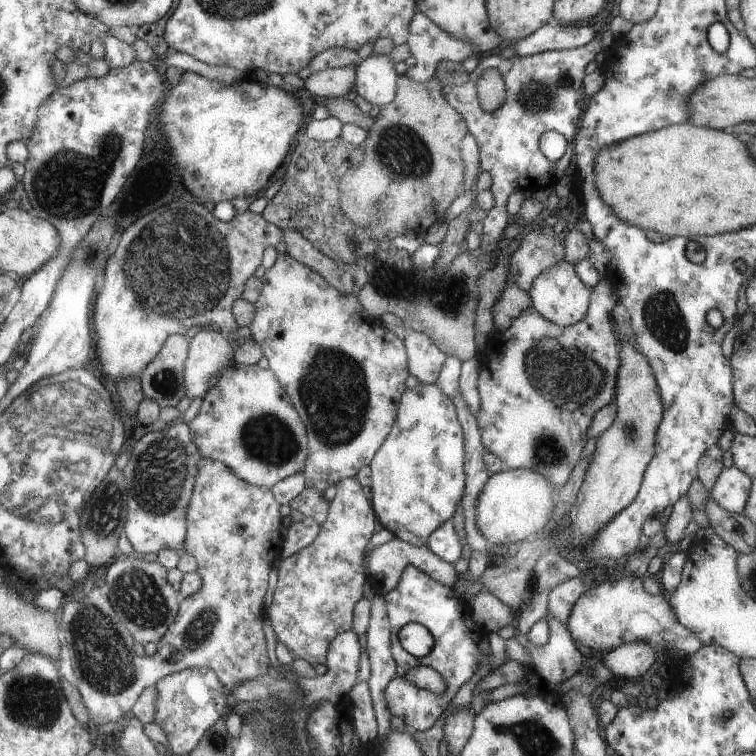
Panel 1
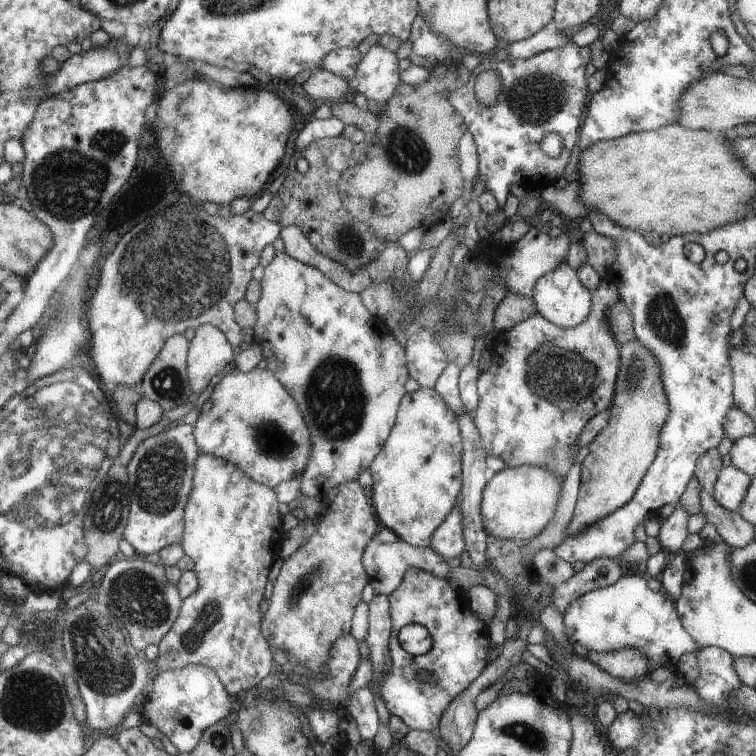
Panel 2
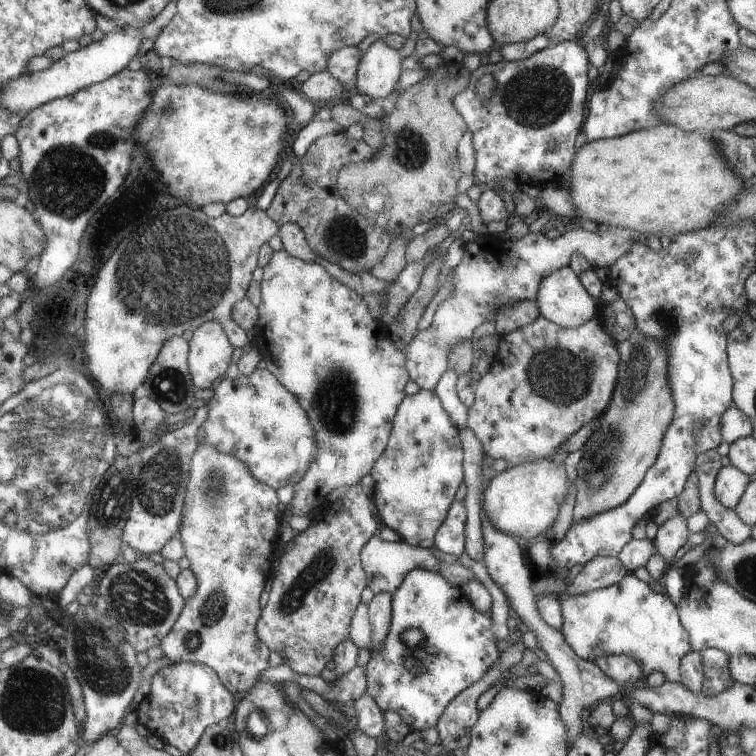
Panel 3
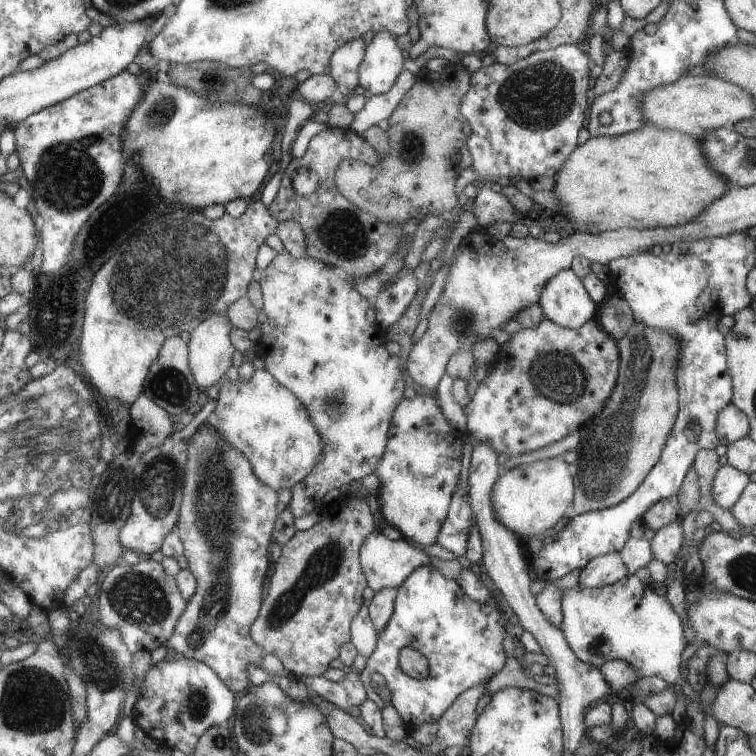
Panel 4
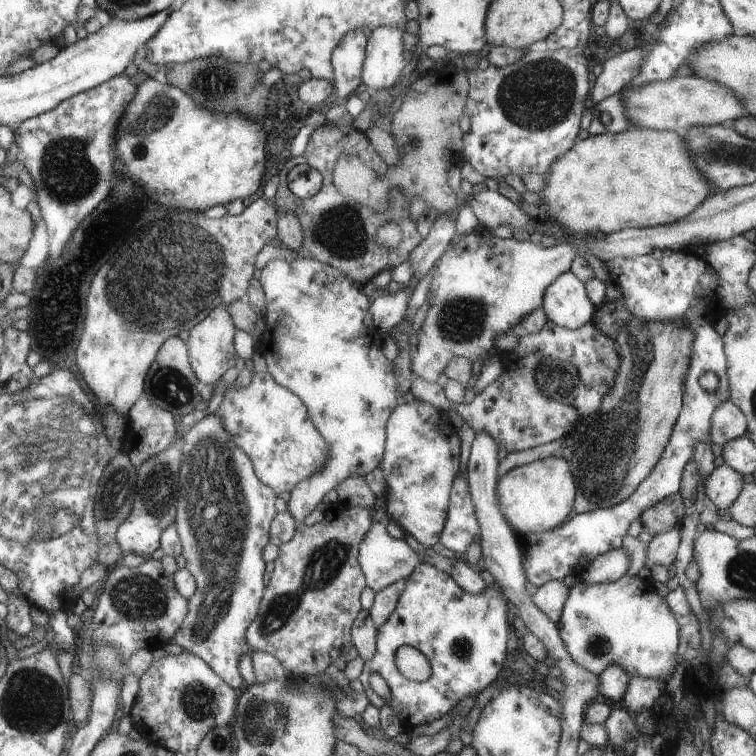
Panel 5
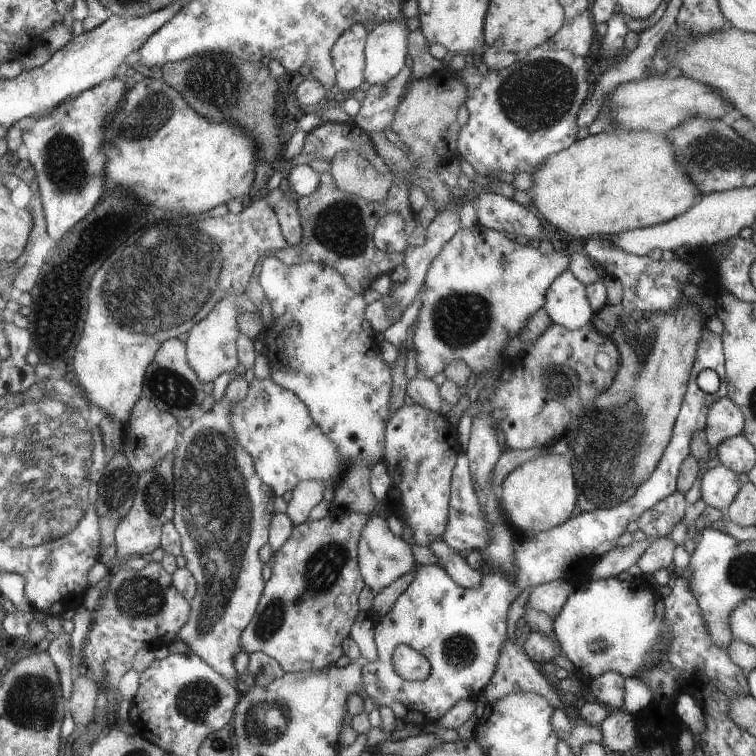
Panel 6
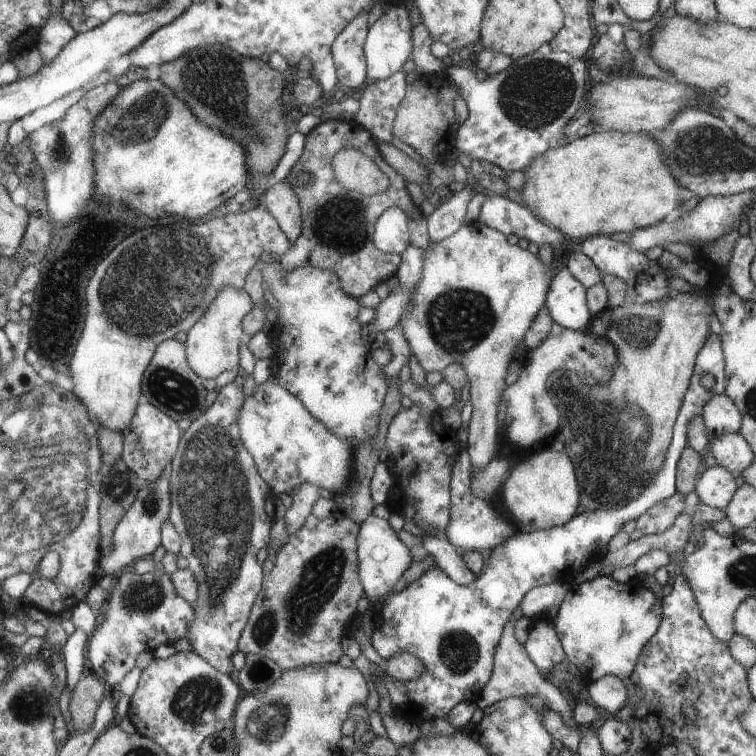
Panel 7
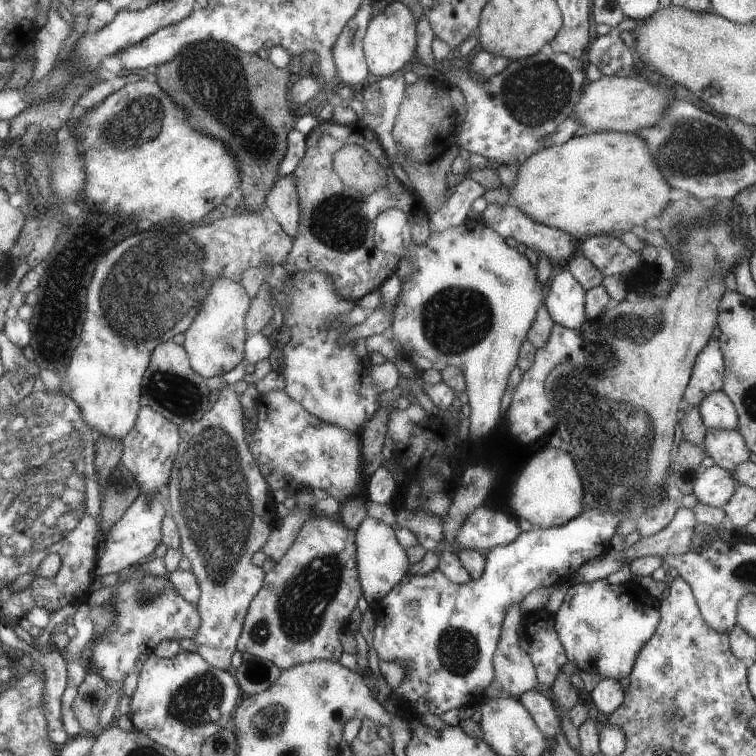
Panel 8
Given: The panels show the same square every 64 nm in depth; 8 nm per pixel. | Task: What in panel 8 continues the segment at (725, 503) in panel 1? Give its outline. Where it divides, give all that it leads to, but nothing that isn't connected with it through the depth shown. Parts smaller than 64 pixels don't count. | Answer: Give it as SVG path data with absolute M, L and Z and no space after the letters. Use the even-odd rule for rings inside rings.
M713 465L710 468L701 468L692 487L692 494L698 503L721 507L736 490L735 482L728 470Z

